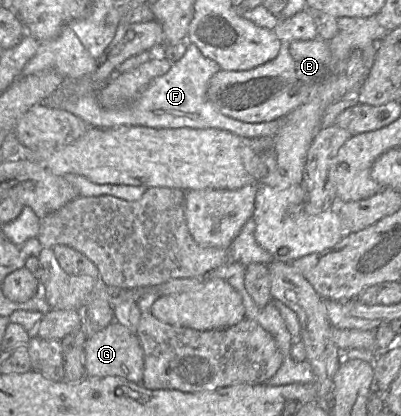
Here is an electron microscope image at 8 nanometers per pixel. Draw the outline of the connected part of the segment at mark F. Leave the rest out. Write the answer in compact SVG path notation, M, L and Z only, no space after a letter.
M188 43L184 56L173 63L169 71L154 78L142 93L131 103L116 109L102 107L95 94L75 98L49 96L50 107L62 108L83 119L89 126L110 128L120 125L153 128L215 128L245 138L273 137L281 127L281 121L247 123L222 114L208 99L207 87L210 78L220 70L219 65L205 57L198 47Z

